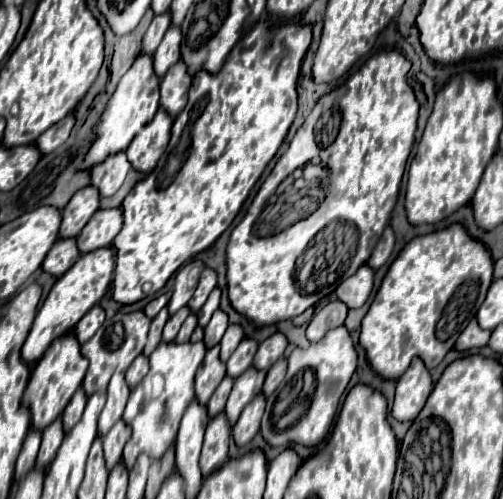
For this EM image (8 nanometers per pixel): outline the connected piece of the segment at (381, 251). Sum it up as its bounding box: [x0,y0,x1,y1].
[368,227,394,271]

